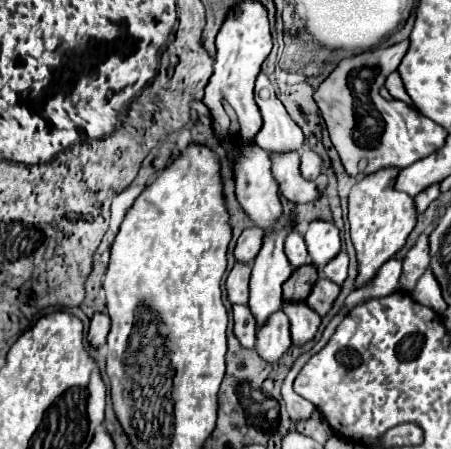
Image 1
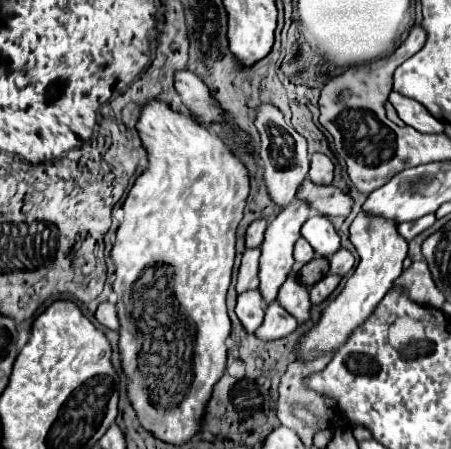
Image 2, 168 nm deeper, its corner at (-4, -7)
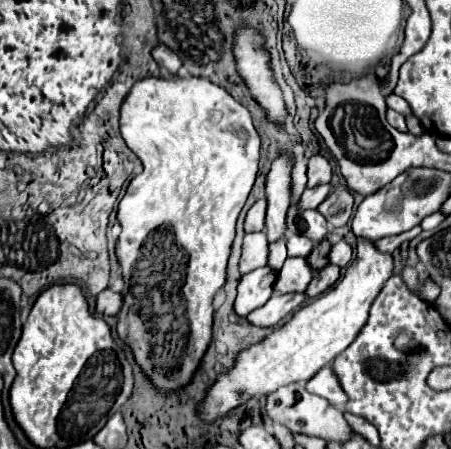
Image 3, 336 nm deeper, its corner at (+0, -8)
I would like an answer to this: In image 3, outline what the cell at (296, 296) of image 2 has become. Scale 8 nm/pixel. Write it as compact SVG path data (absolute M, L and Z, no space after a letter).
M287 258L281 272L277 274L273 290L279 294L305 292L311 278L313 278L313 270L309 268L305 258Z

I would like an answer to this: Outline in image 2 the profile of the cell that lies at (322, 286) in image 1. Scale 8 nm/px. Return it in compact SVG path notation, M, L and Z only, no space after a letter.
M327 273L321 281L317 281L317 283L311 287L311 303L313 303L313 305L323 303L323 301L333 293L333 289L339 285L339 281L341 281L341 275Z

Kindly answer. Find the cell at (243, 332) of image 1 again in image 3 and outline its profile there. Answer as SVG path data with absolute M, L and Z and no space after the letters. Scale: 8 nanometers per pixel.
M267 266L245 274L237 286L237 300L235 300L237 316L245 318L249 312L263 306L273 292L273 280L275 274L271 274Z

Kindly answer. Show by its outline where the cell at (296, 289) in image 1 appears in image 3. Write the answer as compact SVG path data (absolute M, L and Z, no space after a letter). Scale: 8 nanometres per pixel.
M323 240L321 244L317 244L317 246L313 248L313 252L309 254L309 258L307 258L309 266L311 266L313 270L321 270L321 268L325 268L325 266L329 264L329 260L327 260L329 250L331 250L331 244L329 244L327 240Z

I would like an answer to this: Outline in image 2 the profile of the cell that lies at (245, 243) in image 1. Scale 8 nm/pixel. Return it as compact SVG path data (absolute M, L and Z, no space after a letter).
M257 219L247 227L247 247L259 247L263 243L263 233L267 227L267 219Z

